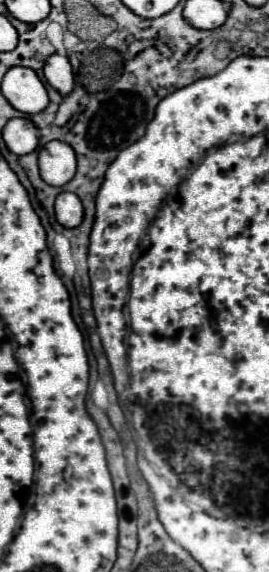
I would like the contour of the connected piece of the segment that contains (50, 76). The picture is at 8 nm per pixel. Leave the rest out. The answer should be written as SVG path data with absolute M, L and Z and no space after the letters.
M51 55L45 59L43 75L47 83L57 89L61 95L69 95L73 91L73 69L65 55Z

